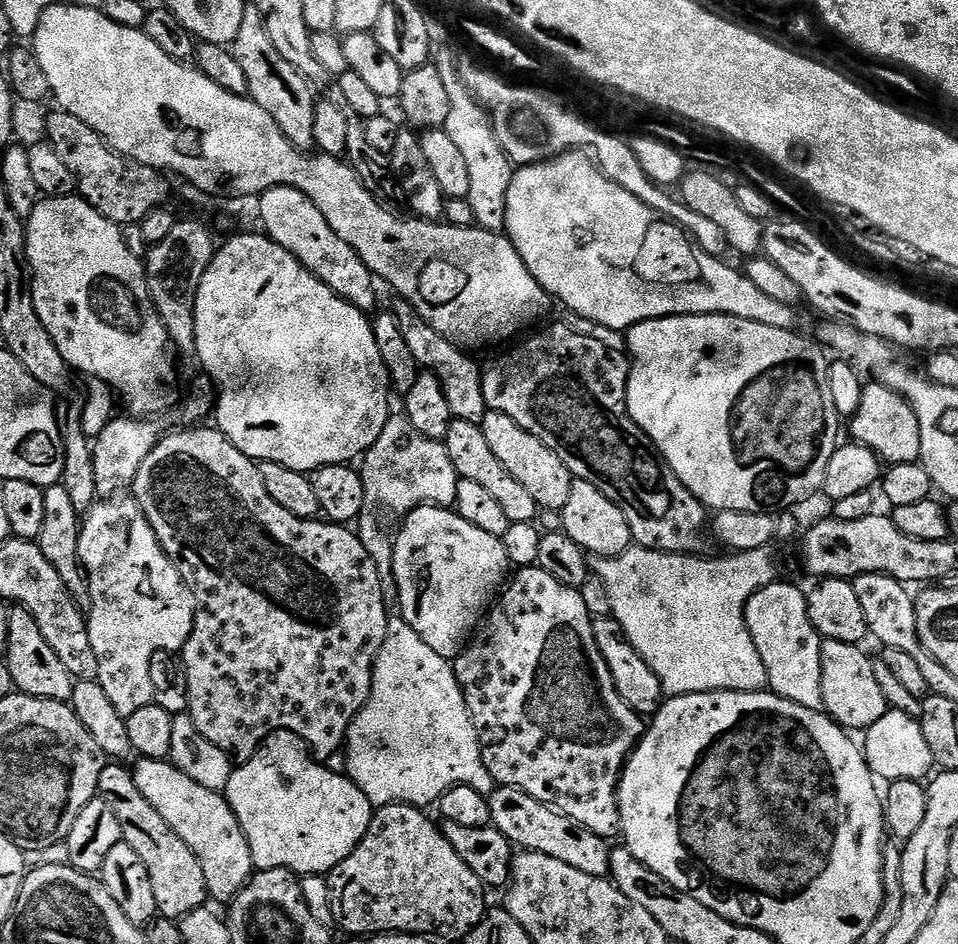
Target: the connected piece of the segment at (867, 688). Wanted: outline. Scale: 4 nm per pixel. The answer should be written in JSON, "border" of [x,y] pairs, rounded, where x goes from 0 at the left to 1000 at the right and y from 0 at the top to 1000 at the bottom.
{"border":[[[860,678],[858,689],[858,737],[859,753],[867,758],[878,771],[905,773],[921,761],[921,756],[929,753],[925,739],[921,735],[921,727],[916,727],[916,718],[912,718],[911,696],[901,691],[901,685],[874,678]]]}

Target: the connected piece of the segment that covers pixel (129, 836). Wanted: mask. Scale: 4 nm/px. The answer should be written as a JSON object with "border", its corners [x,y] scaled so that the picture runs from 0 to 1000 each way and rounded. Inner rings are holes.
{"border":[[[125,807],[110,808],[103,842],[111,850],[115,850],[115,854],[119,854],[119,862],[123,862],[123,871],[129,885],[128,893],[140,896],[144,909],[152,913],[164,967],[172,975],[187,977],[218,957],[211,913],[207,913],[203,900],[198,900],[198,896],[194,896],[194,892],[190,892],[190,888],[186,888],[186,883],[182,883],[182,879],[173,875],[173,867],[169,867],[169,862],[165,862],[165,858],[161,858],[161,854],[157,854],[152,845],[148,845],[148,837],[144,837],[138,818],[129,815],[129,811]]]}

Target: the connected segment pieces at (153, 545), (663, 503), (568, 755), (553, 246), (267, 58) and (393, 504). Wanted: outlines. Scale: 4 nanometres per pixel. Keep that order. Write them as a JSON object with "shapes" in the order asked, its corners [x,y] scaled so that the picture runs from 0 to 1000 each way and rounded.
{"shapes":[[[[122,523],[98,533],[84,557],[81,591],[92,617],[91,635],[96,636],[96,645],[91,645],[90,656],[94,684],[98,684],[98,694],[102,696],[100,719],[106,731],[111,731],[111,739],[115,739],[119,752],[133,761],[148,752],[148,748],[160,745],[161,722],[157,718],[157,701],[163,691],[174,689],[184,693],[191,688],[203,663],[205,636],[184,603],[184,596],[169,583],[161,566],[161,557],[157,557],[148,536],[137,524]]],[[[584,341],[577,342],[577,344],[577,347],[566,349],[561,356],[555,356],[552,360],[544,359],[542,361],[544,364],[540,369],[534,369],[531,373],[524,374],[519,381],[511,382],[507,388],[504,387],[501,404],[503,405],[503,417],[507,422],[510,433],[537,443],[537,447],[541,447],[541,451],[545,451],[545,456],[557,460],[557,464],[566,464],[566,468],[570,468],[570,472],[574,472],[574,477],[578,477],[578,481],[582,481],[582,485],[587,485],[587,489],[591,489],[591,494],[597,499],[600,507],[611,508],[624,515],[624,519],[628,519],[628,523],[633,523],[633,528],[637,528],[646,536],[649,544],[653,544],[653,553],[660,563],[661,573],[667,579],[682,581],[688,585],[734,586],[736,584],[735,564],[737,568],[737,560],[741,555],[740,539],[736,538],[735,533],[706,505],[704,498],[699,498],[699,494],[694,489],[691,480],[685,476],[685,469],[660,446],[660,440],[656,436],[657,387],[652,382],[650,386],[649,382],[645,381],[647,379],[644,379],[633,367],[622,362],[620,358],[613,357],[612,354],[601,353]]],[[[562,600],[542,603],[529,615],[520,635],[510,644],[495,677],[476,696],[476,721],[484,732],[484,743],[489,749],[491,761],[495,765],[495,773],[501,783],[501,793],[505,810],[515,827],[523,835],[540,835],[553,845],[562,845],[562,850],[575,852],[582,859],[591,861],[599,871],[612,875],[612,879],[620,879],[620,883],[639,888],[647,881],[647,822],[651,819],[651,810],[656,808],[664,789],[668,787],[674,774],[670,760],[652,744],[649,735],[645,735],[645,727],[641,727],[641,718],[637,718],[637,706],[633,706],[633,697],[628,697],[628,689],[624,689],[624,680],[620,680],[619,653],[612,646],[612,638],[608,638],[605,624],[596,623],[582,612],[574,612],[570,604]]],[[[598,159],[589,161],[586,165],[578,165],[575,169],[565,169],[563,174],[548,174],[540,177],[534,183],[532,201],[528,206],[528,222],[526,224],[528,249],[541,265],[549,286],[553,286],[553,290],[557,290],[559,298],[568,304],[568,308],[577,319],[586,318],[585,322],[588,325],[606,334],[608,337],[650,354],[654,353],[656,349],[661,347],[663,343],[696,335],[765,335],[766,337],[779,337],[783,341],[791,341],[795,345],[824,350],[832,346],[830,344],[832,327],[828,323],[817,322],[808,316],[803,316],[801,311],[795,311],[795,307],[791,307],[791,303],[787,303],[787,299],[783,299],[783,294],[773,285],[771,288],[770,285],[755,280],[757,276],[753,272],[737,269],[723,257],[718,247],[710,238],[697,232],[690,225],[684,225],[682,220],[674,218],[674,214],[662,210],[662,206],[649,201],[649,197],[645,197],[640,191],[635,191],[633,184],[627,182],[615,166],[614,171],[610,165],[613,164],[609,160]]],[[[259,6],[255,10],[253,29],[249,30],[246,42],[240,49],[244,61],[248,61],[248,70],[257,77],[259,102],[286,129],[290,129],[290,138],[299,142],[299,146],[307,156],[322,159],[330,151],[328,146],[328,94],[294,57],[290,57],[286,44],[282,44],[282,36],[278,36],[278,28],[273,15],[268,8]]],[[[408,440],[395,467],[380,480],[375,495],[376,505],[379,506],[379,540],[372,552],[372,565],[382,585],[386,587],[390,597],[395,601],[395,614],[399,622],[399,633],[405,645],[409,646],[416,641],[415,617],[411,612],[410,604],[410,578],[412,576],[411,565],[414,555],[426,547],[434,538],[451,535],[452,537],[473,537],[477,528],[477,511],[479,504],[474,498],[474,492],[470,487],[469,479],[462,467],[449,466],[433,456],[431,449],[423,440]]]]}

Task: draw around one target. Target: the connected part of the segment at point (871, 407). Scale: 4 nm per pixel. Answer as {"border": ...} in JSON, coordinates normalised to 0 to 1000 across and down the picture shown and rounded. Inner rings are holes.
{"border":[[[907,406],[902,412],[894,440],[888,442],[888,465],[912,477],[924,493],[955,492],[962,481],[962,456],[958,439],[945,419],[938,419],[924,407]]]}

